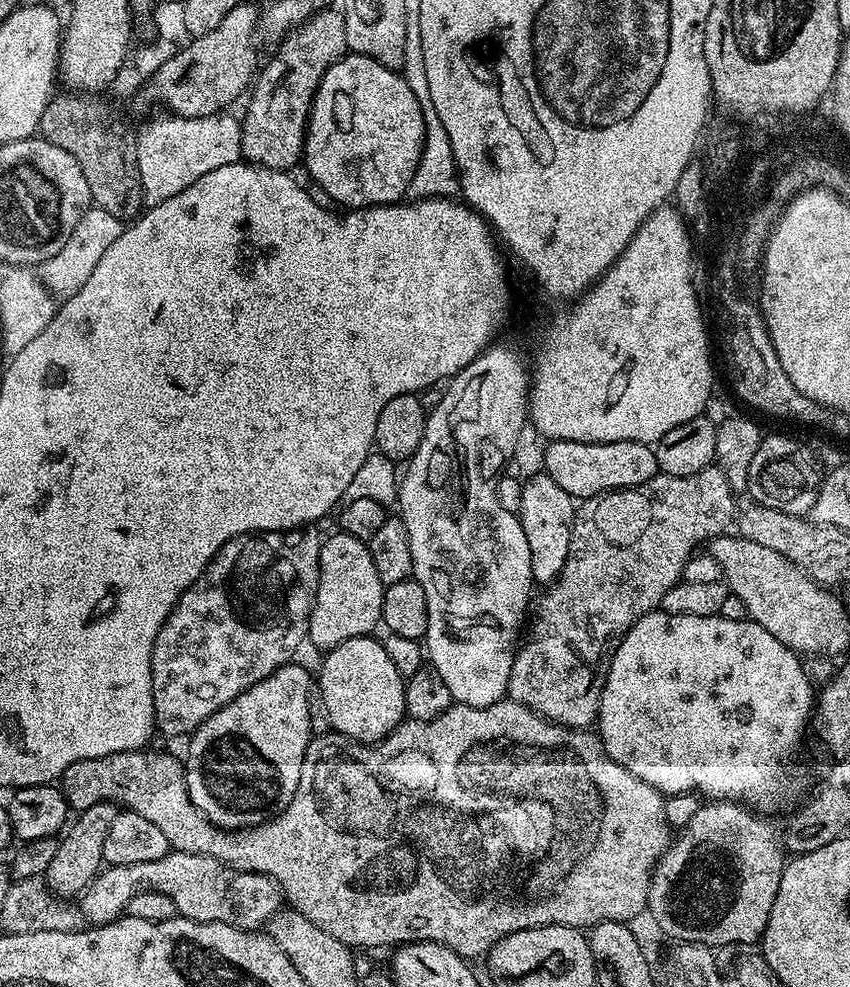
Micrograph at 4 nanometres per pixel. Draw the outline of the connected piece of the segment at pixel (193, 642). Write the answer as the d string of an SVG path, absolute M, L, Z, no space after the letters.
M305 526L303 528L293 528L290 532L249 532L247 536L236 536L230 542L226 542L218 550L218 554L206 566L206 570L200 575L195 582L188 587L183 594L178 598L178 602L174 606L174 610L170 610L170 614L166 618L166 622L162 626L162 630L158 630L158 638L154 642L154 650L152 651L152 697L154 698L154 710L156 711L156 726L155 731L160 732L164 736L184 736L195 732L198 725L206 722L206 718L210 718L210 714L214 714L222 706L226 706L234 698L238 698L238 694L242 694L250 686L254 686L258 682L262 682L262 678L266 678L274 670L278 670L284 664L289 663L292 651L299 646L300 643L305 643L308 635L308 619L312 613L312 607L316 601L316 591L318 590L318 582L320 581L320 546L322 543L322 536L316 533L317 529L312 526Z

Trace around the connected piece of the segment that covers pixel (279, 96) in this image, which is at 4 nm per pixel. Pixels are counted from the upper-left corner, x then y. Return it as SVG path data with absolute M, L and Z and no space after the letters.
M329 6L313 12L302 24L297 24L291 32L283 37L280 49L268 60L268 65L259 69L247 97L248 109L242 115L241 128L241 157L249 164L260 168L279 168L292 170L301 163L304 155L304 136L308 132L308 113L312 111L312 99L318 90L320 80L326 70L335 60L348 52L346 42L346 26L343 11L334 10Z

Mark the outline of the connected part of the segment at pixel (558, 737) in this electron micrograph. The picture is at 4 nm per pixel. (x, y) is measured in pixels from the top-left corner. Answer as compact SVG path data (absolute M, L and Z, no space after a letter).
M511 698L499 700L485 708L453 703L452 707L447 708L438 718L405 719L383 740L365 744L359 740L351 740L335 730L328 731L324 735L313 735L306 746L302 762L302 778L298 778L298 790L290 806L286 806L286 810L279 816L273 816L271 820L257 824L254 828L229 830L212 824L200 813L198 806L190 802L181 757L179 760L168 752L148 751L115 752L109 756L79 760L74 762L74 766L66 766L58 784L69 809L81 813L95 804L117 805L121 809L142 814L142 818L154 822L154 826L158 826L158 830L166 834L169 849L186 854L209 856L230 866L236 872L257 872L268 876L278 885L283 897L293 909L301 912L319 929L326 931L352 950L433 940L435 944L445 944L446 947L453 948L465 958L473 958L472 956L484 958L498 941L518 930L547 924L561 924L588 930L603 920L632 922L635 916L645 915L652 872L674 839L674 832L669 827L666 815L665 797L657 788L642 782L634 774L630 774L630 770L618 766L618 762L611 760L595 731L567 728L564 724L556 724Z

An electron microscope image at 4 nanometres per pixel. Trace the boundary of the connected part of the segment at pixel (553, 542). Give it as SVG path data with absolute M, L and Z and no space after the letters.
M543 470L537 472L537 476L523 481L518 515L522 530L526 534L526 543L530 546L532 579L537 585L548 586L560 577L560 571L566 566L577 505L574 498L566 494L566 490L562 490L562 486L558 486L558 482L554 482L554 478L550 478L547 472Z

